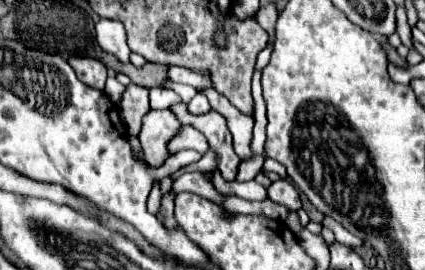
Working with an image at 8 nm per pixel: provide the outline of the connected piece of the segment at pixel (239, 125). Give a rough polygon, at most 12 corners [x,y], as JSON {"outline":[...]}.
{"outline":[[214,88],[202,90],[234,136],[242,160],[252,158],[254,118],[234,108]]}

